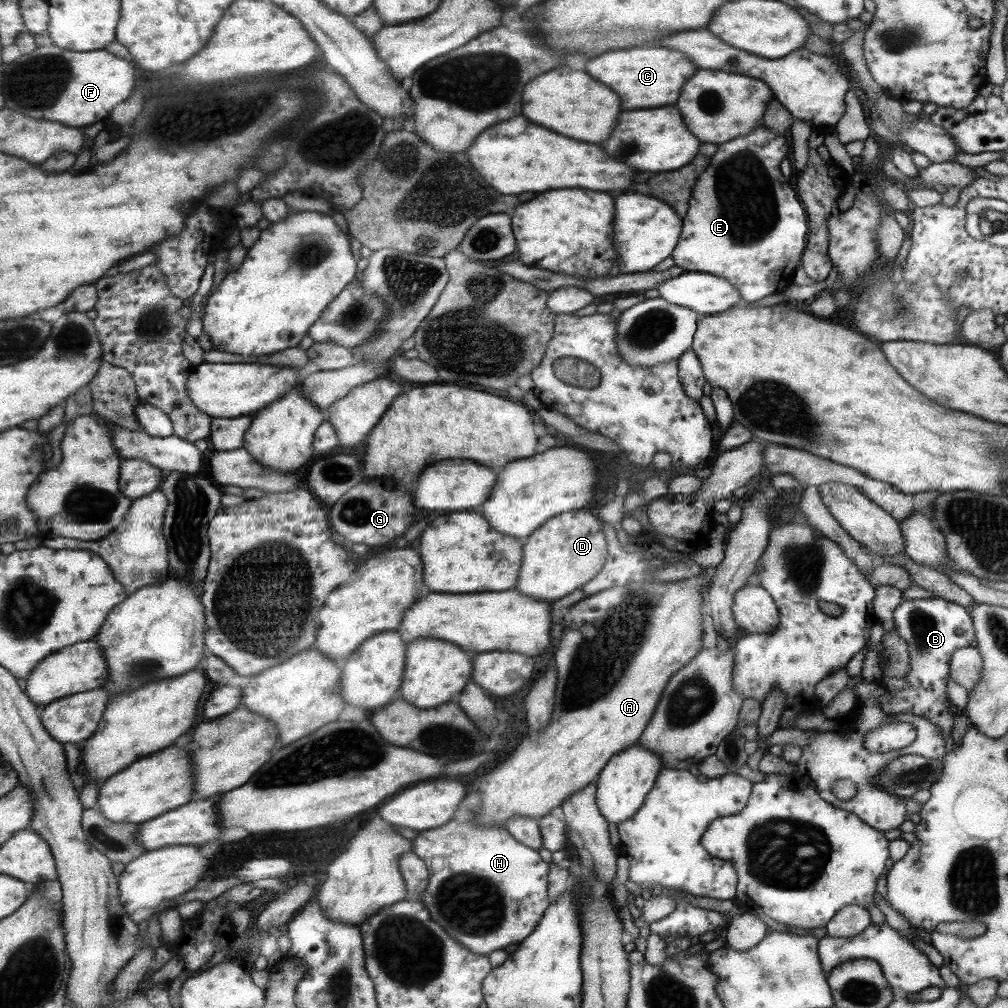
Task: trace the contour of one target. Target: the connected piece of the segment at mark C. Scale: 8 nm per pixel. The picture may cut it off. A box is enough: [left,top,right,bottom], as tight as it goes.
[586,48,696,110]

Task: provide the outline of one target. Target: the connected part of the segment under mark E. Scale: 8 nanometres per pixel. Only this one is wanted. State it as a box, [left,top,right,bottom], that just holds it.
[672,126,808,304]

